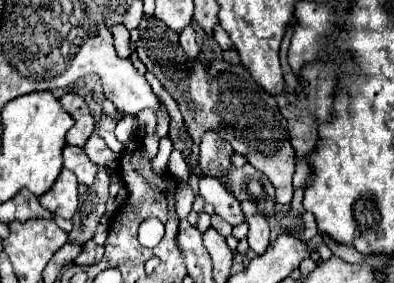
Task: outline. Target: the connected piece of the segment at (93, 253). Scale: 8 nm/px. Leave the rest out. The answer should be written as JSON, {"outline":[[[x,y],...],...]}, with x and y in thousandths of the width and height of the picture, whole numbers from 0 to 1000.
{"outline":[[[221,848],[206,898],[190,912],[190,933],[226,940],[226,933],[241,933],[256,905],[261,905],[261,876],[251,862],[241,862],[241,848]]]}

